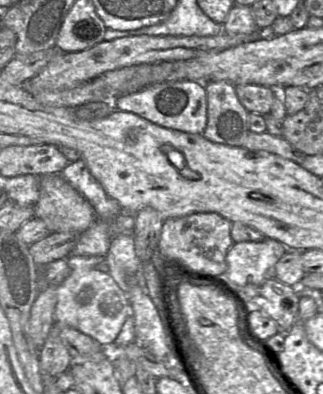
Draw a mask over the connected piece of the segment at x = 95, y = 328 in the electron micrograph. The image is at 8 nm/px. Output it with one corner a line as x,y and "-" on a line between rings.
75,256
67,258
70,272
57,286
55,320
60,325
72,327
91,337
101,345
114,342
125,319
132,316
130,303
109,273
93,267
105,257

